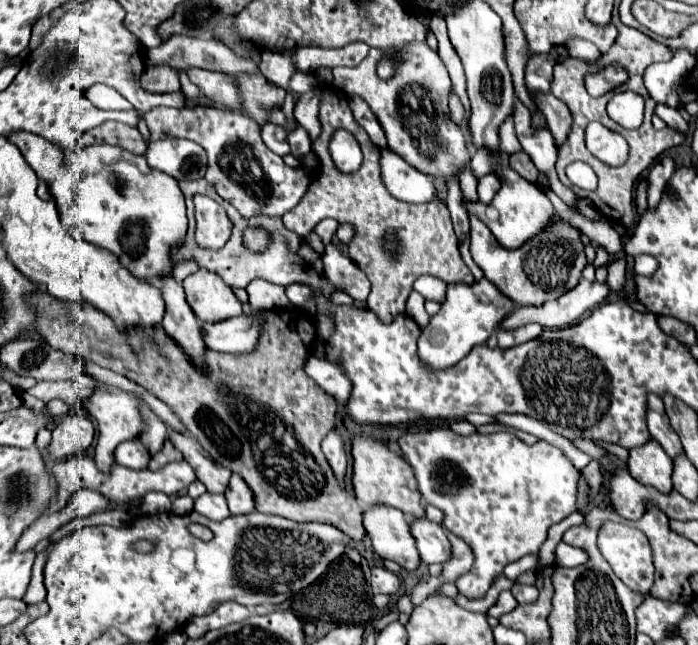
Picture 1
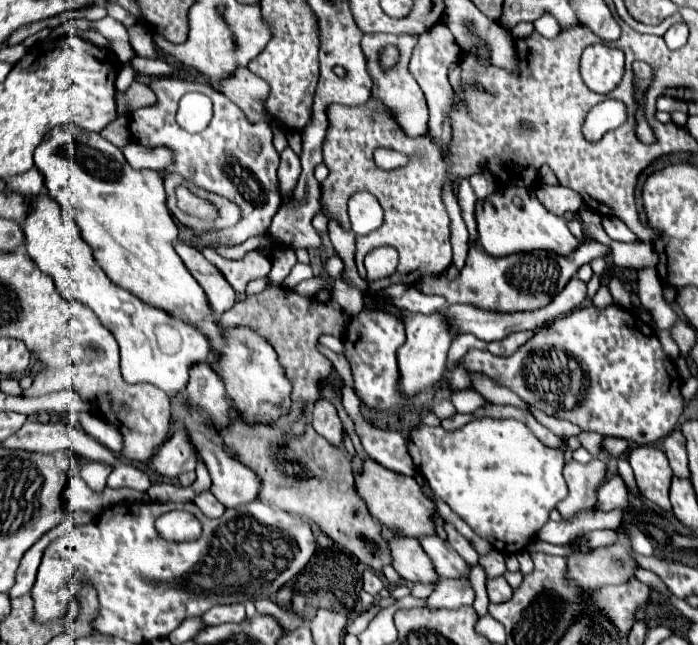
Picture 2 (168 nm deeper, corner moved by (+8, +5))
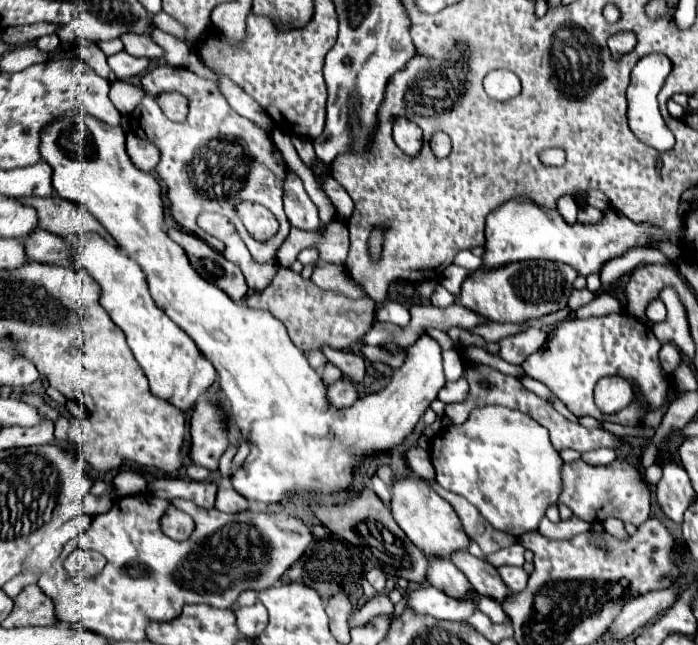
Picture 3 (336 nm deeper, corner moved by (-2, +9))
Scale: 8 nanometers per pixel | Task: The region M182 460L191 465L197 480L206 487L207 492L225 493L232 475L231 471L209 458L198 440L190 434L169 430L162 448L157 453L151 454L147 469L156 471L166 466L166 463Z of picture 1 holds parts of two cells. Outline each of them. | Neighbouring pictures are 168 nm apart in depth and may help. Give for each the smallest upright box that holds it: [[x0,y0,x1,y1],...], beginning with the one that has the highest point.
[[168,430,232,493],[147,438,184,471]]

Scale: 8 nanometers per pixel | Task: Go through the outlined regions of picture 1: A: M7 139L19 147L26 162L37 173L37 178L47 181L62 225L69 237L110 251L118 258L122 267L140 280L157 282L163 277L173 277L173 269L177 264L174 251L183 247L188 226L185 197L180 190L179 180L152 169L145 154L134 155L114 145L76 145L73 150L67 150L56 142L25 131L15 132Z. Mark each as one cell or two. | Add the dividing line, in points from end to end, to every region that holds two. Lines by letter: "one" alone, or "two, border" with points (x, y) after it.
A: one

